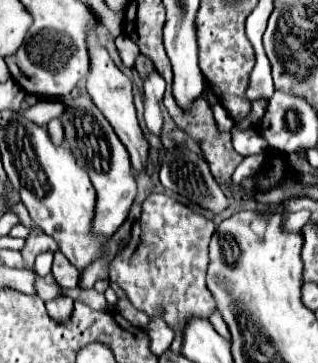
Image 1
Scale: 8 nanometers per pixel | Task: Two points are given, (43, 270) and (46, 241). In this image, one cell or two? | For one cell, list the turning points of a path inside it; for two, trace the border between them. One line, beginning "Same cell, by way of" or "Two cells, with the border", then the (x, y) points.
Two cells, with the border (33, 266), (36, 257), (40, 255), (40, 253), (51, 251), (53, 254)

